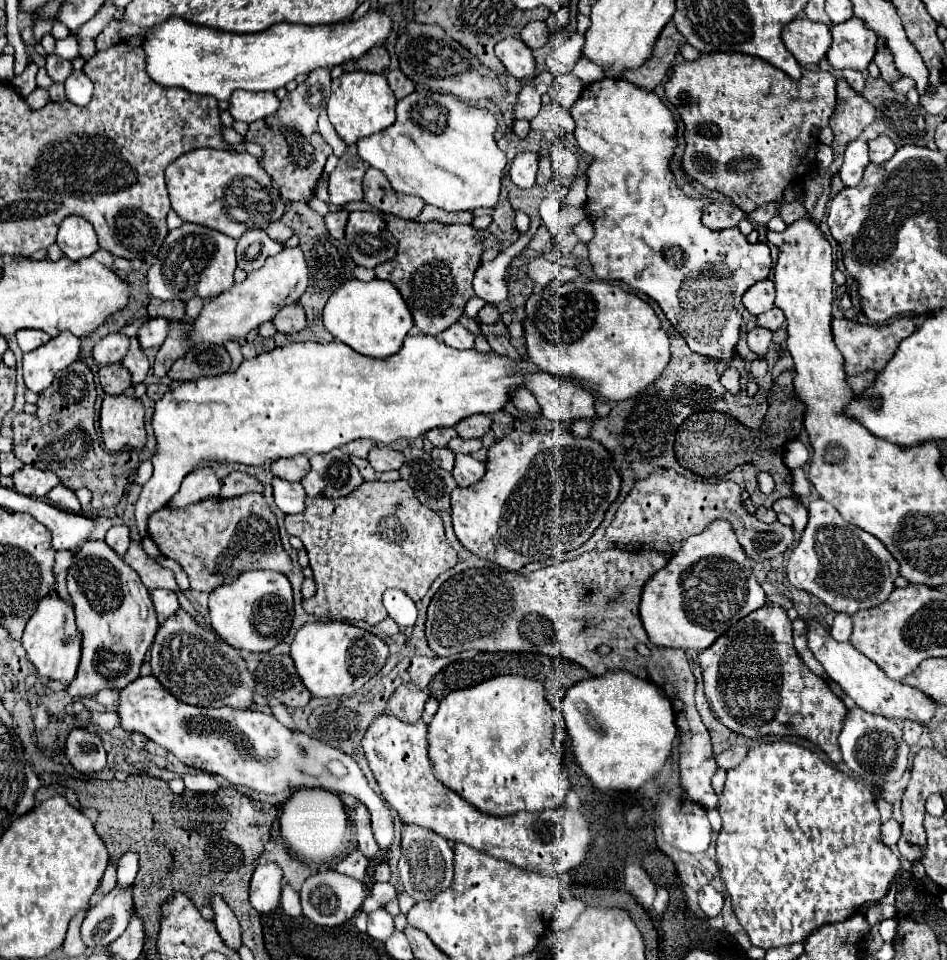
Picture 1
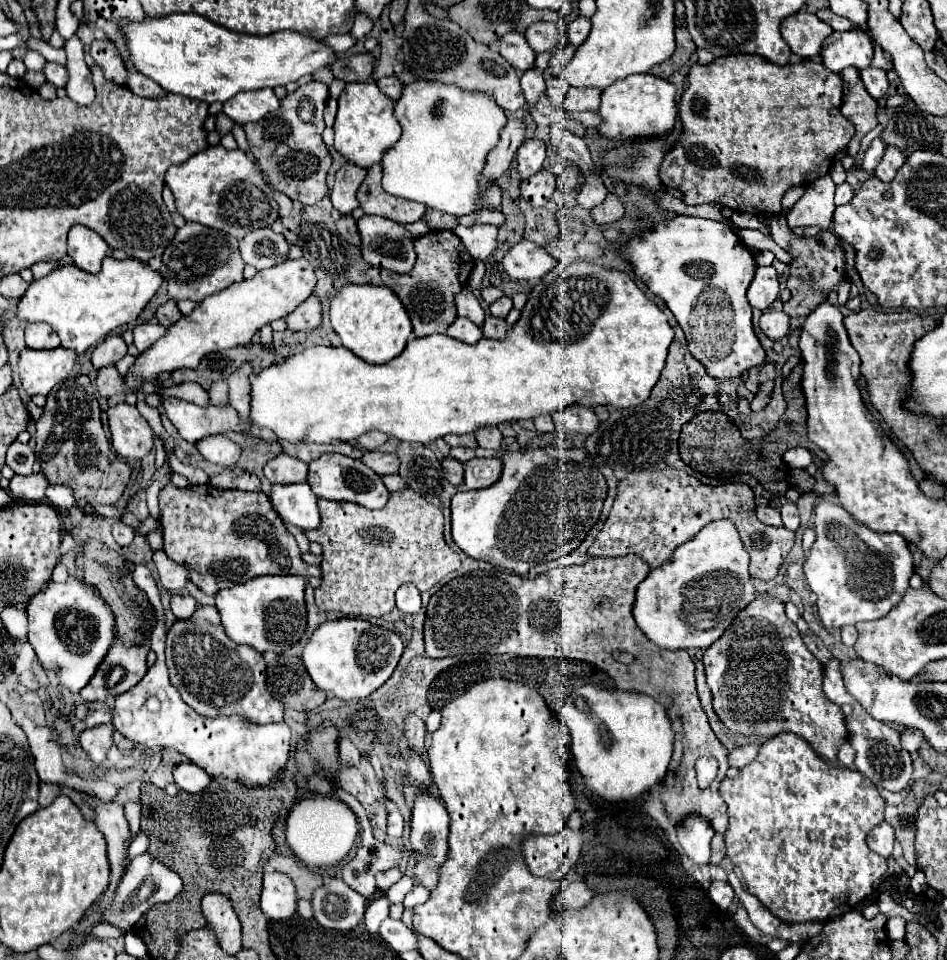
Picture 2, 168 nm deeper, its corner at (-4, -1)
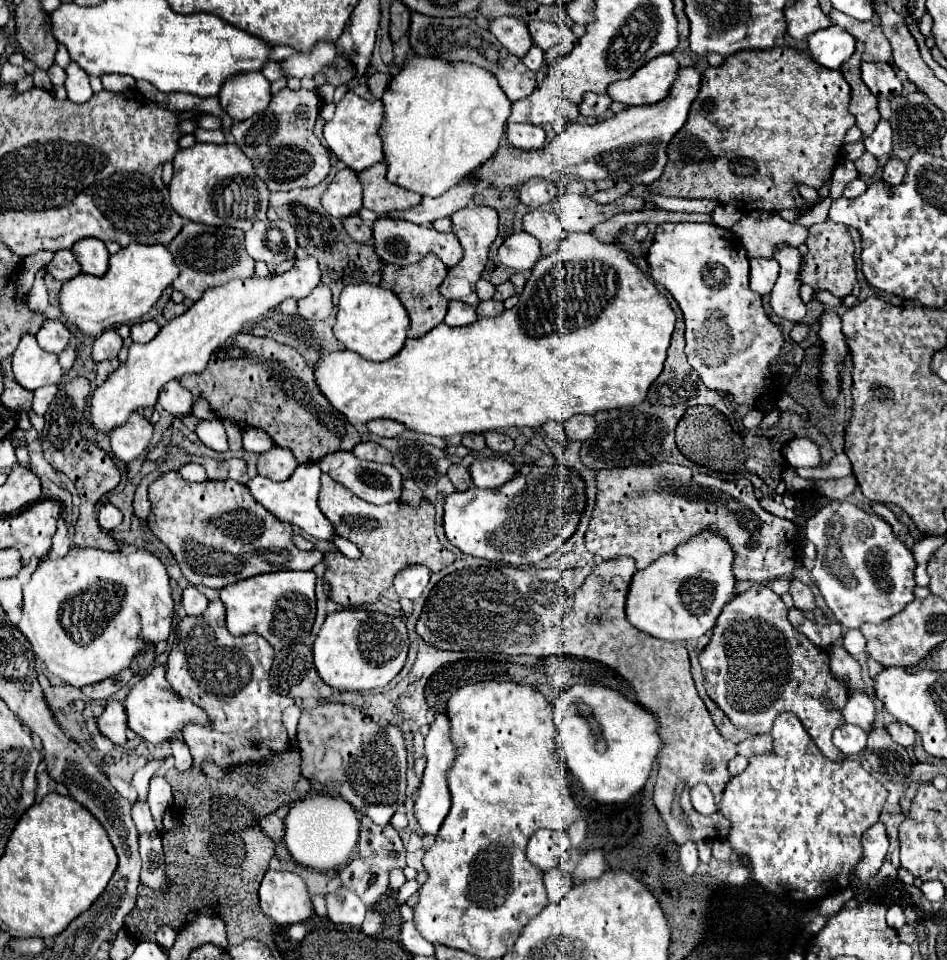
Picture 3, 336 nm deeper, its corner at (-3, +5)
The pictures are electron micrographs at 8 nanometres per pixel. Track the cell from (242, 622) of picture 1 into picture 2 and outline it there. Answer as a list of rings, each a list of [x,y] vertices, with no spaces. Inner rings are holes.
[[[257,577],[243,585],[223,589],[215,595],[217,609],[225,633],[239,645],[251,645],[257,651],[283,653],[295,645],[307,629],[307,607],[305,607],[305,585],[301,577]]]

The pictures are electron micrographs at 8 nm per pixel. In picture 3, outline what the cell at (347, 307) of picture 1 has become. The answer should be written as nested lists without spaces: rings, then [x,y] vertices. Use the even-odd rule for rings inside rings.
[[[370,283],[346,285],[342,289],[334,323],[334,335],[344,349],[350,349],[370,361],[386,361],[404,347],[408,325],[410,319],[404,305],[390,289]]]

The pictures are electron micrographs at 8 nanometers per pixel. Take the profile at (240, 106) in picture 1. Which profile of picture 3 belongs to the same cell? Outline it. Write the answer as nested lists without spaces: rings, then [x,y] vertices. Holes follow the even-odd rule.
[[[262,73],[232,77],[228,85],[222,85],[218,95],[222,109],[226,109],[226,113],[236,121],[262,113],[268,107],[270,97],[270,81]]]

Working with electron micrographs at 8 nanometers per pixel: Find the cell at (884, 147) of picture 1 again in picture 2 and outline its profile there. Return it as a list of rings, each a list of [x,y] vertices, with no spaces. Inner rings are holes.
[[[887,147],[881,163],[879,163],[877,169],[875,169],[875,177],[881,179],[883,183],[891,183],[903,163],[905,163],[903,153],[901,153],[897,147]]]

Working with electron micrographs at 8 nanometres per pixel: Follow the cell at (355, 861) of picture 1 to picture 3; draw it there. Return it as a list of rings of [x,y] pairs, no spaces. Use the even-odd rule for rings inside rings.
[[[362,815],[356,857],[340,871],[342,885],[352,889],[364,901],[366,907],[372,907],[388,893],[388,871],[394,867],[398,867],[398,869],[406,867],[406,851],[404,851],[398,831],[392,829],[392,825],[380,827],[380,825],[372,823],[366,815]]]

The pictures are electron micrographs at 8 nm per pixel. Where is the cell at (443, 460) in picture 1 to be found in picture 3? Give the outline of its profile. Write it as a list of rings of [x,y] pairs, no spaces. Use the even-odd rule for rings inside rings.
[[[454,463],[454,465],[448,469],[448,477],[450,477],[450,481],[454,483],[454,487],[456,487],[458,491],[464,491],[464,489],[468,489],[468,487],[472,485],[472,479],[470,479],[468,469],[466,469],[464,465],[458,465],[458,463]]]

